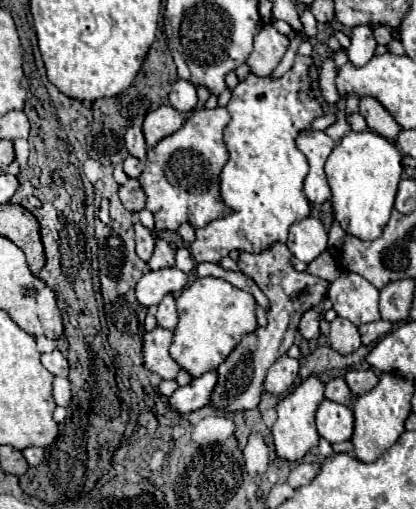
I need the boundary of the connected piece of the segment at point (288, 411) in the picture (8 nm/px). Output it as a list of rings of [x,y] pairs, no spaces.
[[[312,374],[308,376],[302,384],[298,384],[294,388],[294,392],[290,392],[286,398],[282,398],[276,406],[276,424],[272,428],[272,436],[274,436],[274,446],[276,446],[276,454],[284,460],[300,460],[314,444],[318,444],[318,430],[316,430],[316,408],[320,406],[320,402],[324,400],[324,382],[320,380],[320,376]]]

